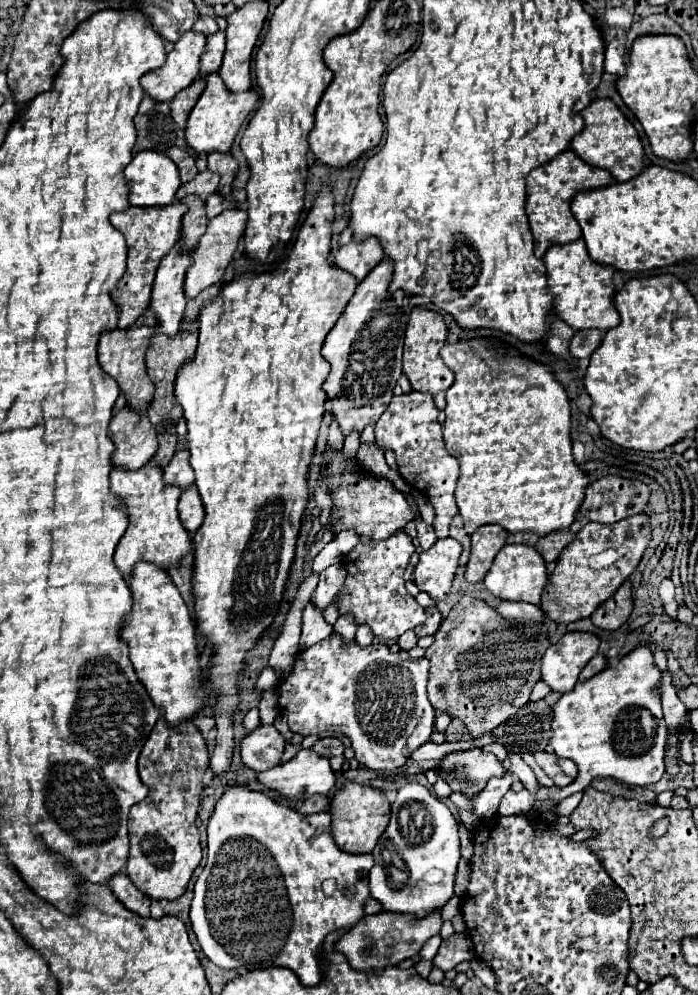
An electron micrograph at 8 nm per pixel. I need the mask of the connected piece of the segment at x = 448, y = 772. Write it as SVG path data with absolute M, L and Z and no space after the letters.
M482 749L456 751L446 755L440 761L440 771L444 773L452 791L462 793L478 793L492 777L504 777L506 769L502 761L498 761L492 753L484 753Z

